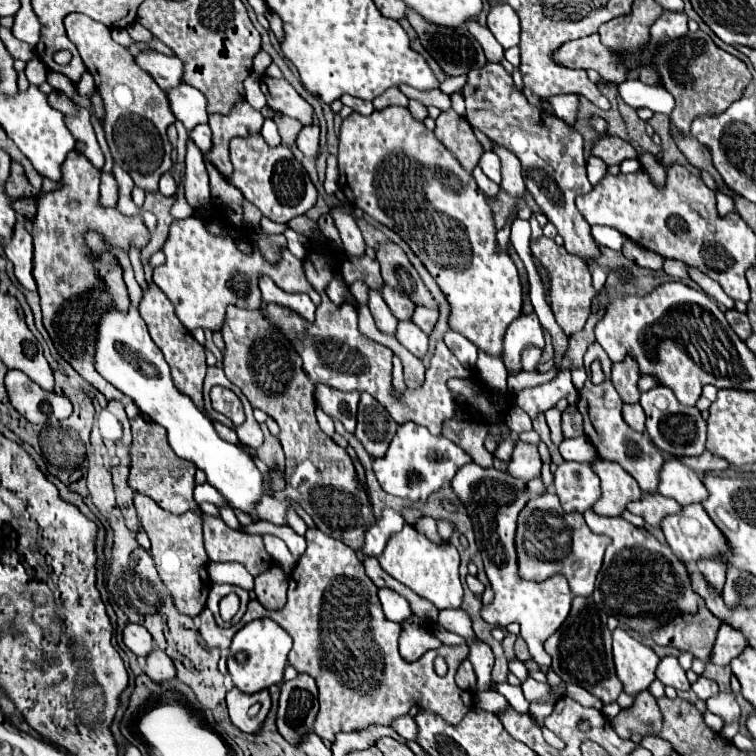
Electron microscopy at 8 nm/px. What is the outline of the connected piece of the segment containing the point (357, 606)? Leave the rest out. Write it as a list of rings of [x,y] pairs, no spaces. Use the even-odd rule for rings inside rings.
[[[316,527],[306,531],[308,549],[298,559],[290,573],[288,603],[280,611],[264,609],[256,599],[248,603],[244,617],[230,629],[214,623],[210,611],[198,615],[200,635],[208,647],[226,649],[234,633],[248,621],[270,617],[282,625],[294,639],[294,649],[288,663],[298,671],[310,675],[318,685],[320,713],[314,723],[314,733],[322,741],[334,743],[340,731],[362,731],[372,725],[390,727],[394,719],[406,715],[414,705],[420,711],[432,711],[452,725],[458,725],[470,707],[462,699],[462,689],[454,681],[458,663],[468,657],[468,647],[448,647],[426,651],[418,661],[406,661],[398,651],[402,625],[384,617],[376,595],[376,585],[364,573],[362,561],[356,553]],[[444,657],[448,673],[440,677],[434,671],[434,659]]]

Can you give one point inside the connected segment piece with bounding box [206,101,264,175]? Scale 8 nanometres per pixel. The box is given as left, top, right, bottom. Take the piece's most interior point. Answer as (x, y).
(244, 120)

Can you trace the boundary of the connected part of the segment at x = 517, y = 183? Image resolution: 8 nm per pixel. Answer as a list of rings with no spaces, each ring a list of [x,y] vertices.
[[[496,145],[496,153],[502,161],[502,183],[500,183],[500,187],[512,197],[524,195],[526,187],[524,187],[522,167],[520,167],[518,157],[514,157],[510,151],[506,151],[504,147],[498,147],[498,145]]]

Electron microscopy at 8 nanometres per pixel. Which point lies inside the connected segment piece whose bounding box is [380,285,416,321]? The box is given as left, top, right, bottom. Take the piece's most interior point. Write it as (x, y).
(401, 307)

